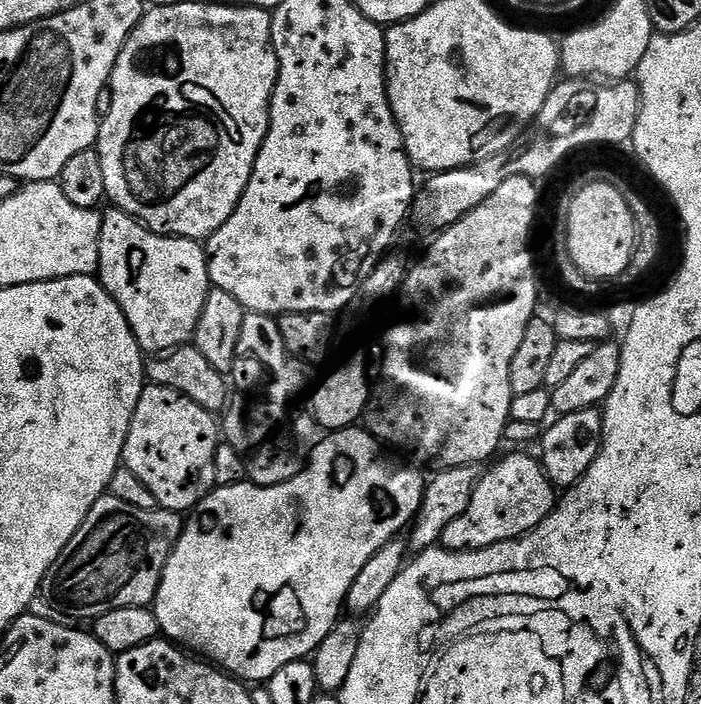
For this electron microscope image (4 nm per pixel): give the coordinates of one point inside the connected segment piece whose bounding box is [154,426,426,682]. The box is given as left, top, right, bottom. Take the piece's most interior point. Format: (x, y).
(257, 578)

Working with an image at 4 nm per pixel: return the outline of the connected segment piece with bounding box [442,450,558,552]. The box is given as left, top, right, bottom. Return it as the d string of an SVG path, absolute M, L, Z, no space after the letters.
M520 450L513 452L516 453L505 460L497 459L491 465L493 468L481 475L466 514L462 514L462 518L454 518L454 522L446 526L443 547L451 552L470 552L474 548L494 546L498 542L519 540L527 532L535 530L552 513L558 503L558 492L544 473L543 463L535 455L523 456Z

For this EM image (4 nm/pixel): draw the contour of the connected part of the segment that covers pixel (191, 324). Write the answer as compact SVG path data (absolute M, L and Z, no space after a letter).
M115 206L109 209L100 217L100 283L114 298L114 302L118 302L122 314L126 314L126 322L130 322L130 330L141 352L167 354L175 348L185 347L196 335L198 318L202 314L202 306L206 306L210 291L205 245L199 240L187 240L181 236L159 236L122 209Z

